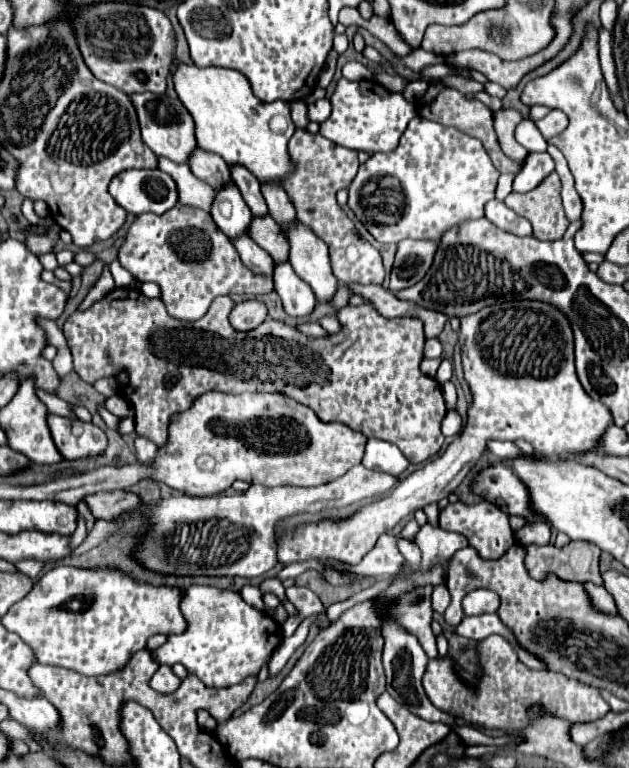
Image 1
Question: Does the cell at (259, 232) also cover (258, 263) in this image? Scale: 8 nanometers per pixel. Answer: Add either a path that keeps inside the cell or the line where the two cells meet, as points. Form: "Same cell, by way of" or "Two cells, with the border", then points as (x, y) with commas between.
Two cells, with the border (247, 234), (261, 249), (264, 249), (273, 257), (274, 262)

